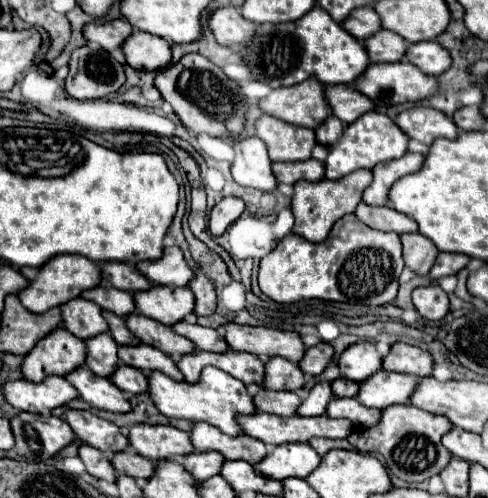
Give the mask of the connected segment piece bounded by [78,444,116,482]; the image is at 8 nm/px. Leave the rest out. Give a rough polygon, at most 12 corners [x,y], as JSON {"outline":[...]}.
{"outline":[[88,444],[78,446],[78,456],[94,478],[116,480],[108,456]]}

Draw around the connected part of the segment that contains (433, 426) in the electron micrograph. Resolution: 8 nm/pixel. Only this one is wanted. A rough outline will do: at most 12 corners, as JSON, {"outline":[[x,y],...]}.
{"outline":[[412,404],[382,408],[376,426],[352,432],[404,482],[440,474],[452,454],[446,416]]}

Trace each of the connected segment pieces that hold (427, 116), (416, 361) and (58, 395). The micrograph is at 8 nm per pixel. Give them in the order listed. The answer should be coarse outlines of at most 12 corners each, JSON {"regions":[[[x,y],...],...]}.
{"regions":[[[408,108],[396,124],[409,152],[427,154],[436,138],[458,138],[454,120],[434,108]],[[394,342],[382,368],[430,376],[432,356],[418,346]],[[62,376],[42,382],[8,380],[2,392],[14,408],[50,414],[78,396]]]}

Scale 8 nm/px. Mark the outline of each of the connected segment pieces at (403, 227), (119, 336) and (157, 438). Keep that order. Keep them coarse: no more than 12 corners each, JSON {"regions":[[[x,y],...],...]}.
{"regions":[[[360,202],[354,214],[370,228],[418,232],[416,222],[388,206]],[[102,310],[110,326],[110,336],[118,344],[138,344],[124,320]],[[134,424],[128,442],[136,454],[168,460],[194,452],[174,426]]]}

